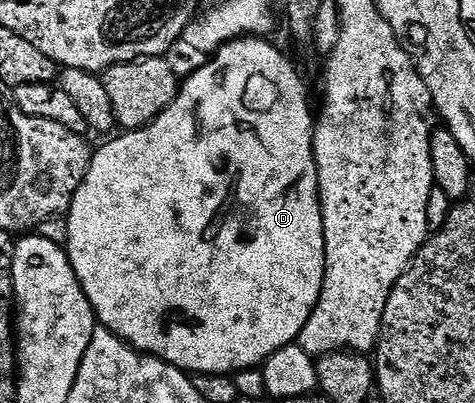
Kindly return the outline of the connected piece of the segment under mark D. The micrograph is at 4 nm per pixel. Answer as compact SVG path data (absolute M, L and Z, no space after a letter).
M247 36L238 41L228 41L217 53L211 54L205 61L208 62L201 69L196 69L188 78L186 76L183 78L174 103L170 103L170 107L166 111L158 114L156 120L144 126L143 129L121 132L119 134L121 137L113 136L111 138L113 141L109 145L104 145L101 149L97 148L93 152L92 162L86 171L86 179L82 179L82 183L72 200L72 205L66 214L66 222L68 221L66 252L74 267L76 277L80 280L80 286L83 287L88 301L92 304L92 311L96 314L97 322L103 328L109 329L111 333L118 335L127 345L139 349L141 353L146 353L149 357L156 357L159 361L164 361L176 369L182 369L189 375L207 375L209 373L235 375L243 369L255 369L263 366L268 357L274 355L274 351L293 344L299 338L302 327L306 327L306 323L320 298L322 283L324 282L324 216L320 210L320 184L316 170L316 152L312 146L314 109L308 106L308 93L304 90L304 81L300 78L299 71L268 42L268 39Z

